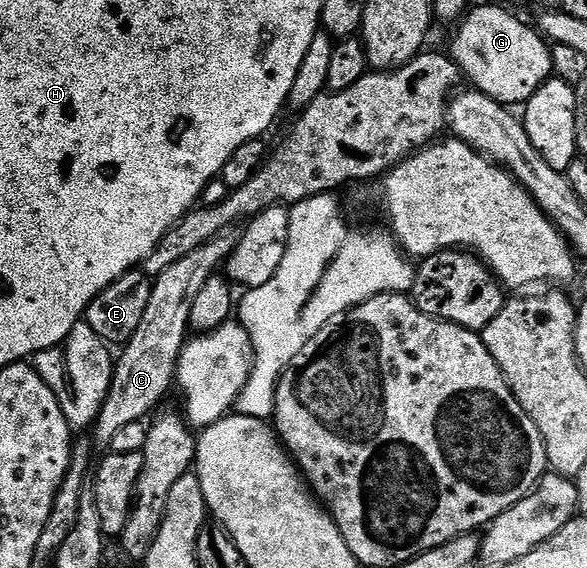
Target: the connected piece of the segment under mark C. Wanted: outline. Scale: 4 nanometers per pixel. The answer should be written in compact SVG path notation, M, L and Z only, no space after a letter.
M241 230L224 231L217 239L192 249L188 257L180 257L180 261L168 265L164 273L153 276L152 297L148 300L144 318L136 333L132 333L130 340L121 348L122 356L117 356L106 400L102 402L98 420L92 428L92 438L99 448L109 449L112 437L116 437L119 429L124 429L124 425L129 423L143 422L147 418L145 415L149 416L155 410L153 407L169 389L171 391L178 372L178 357L190 331L196 293L200 293L208 277L215 275L220 265L226 263L241 237Z

